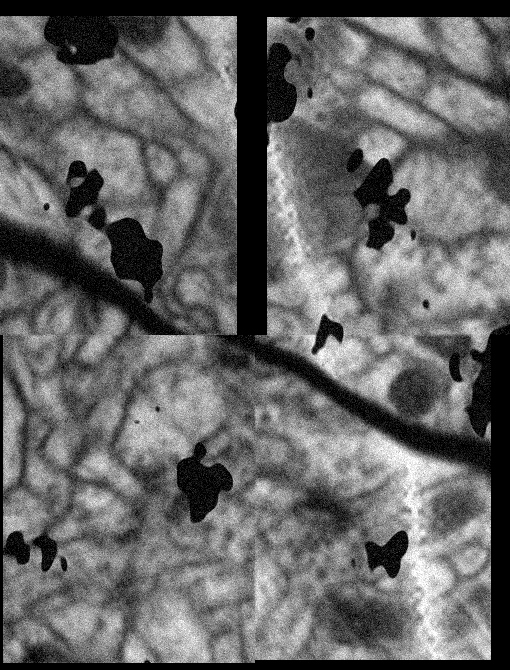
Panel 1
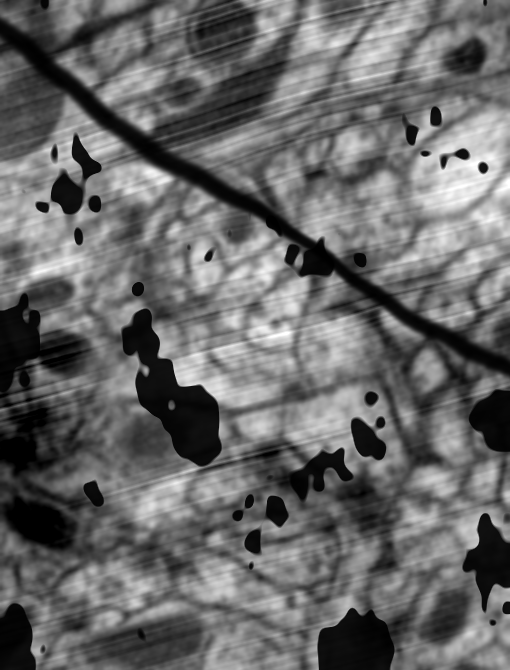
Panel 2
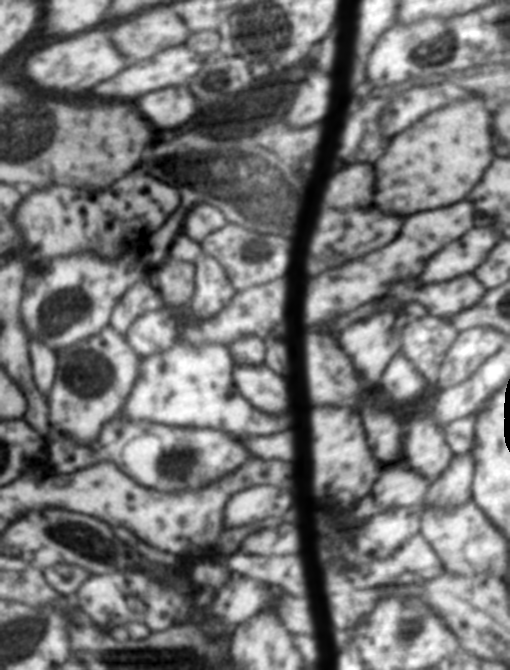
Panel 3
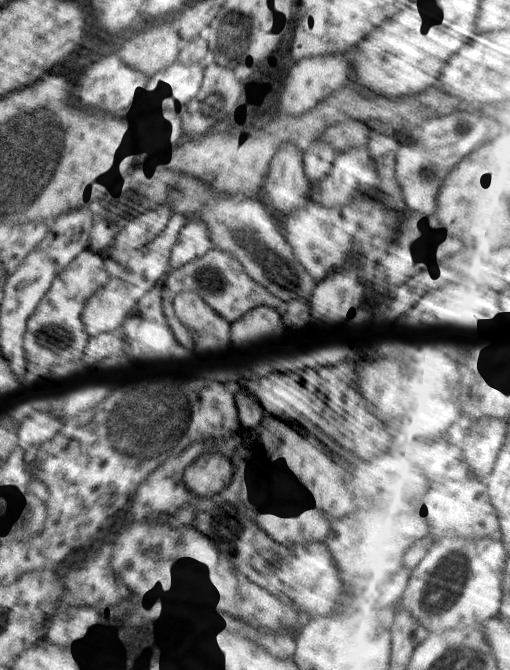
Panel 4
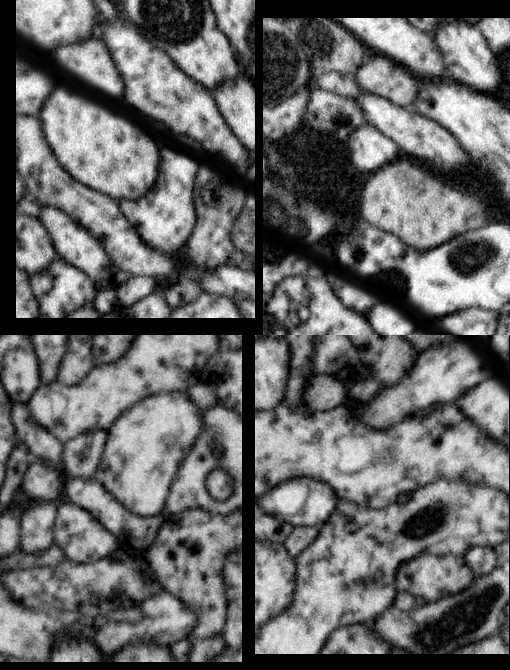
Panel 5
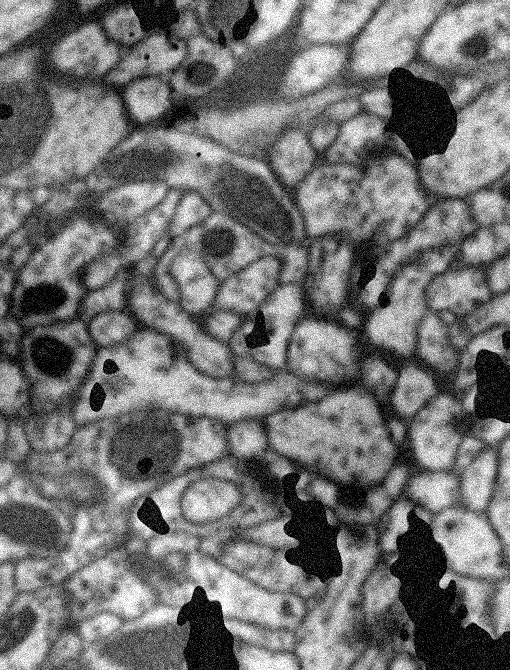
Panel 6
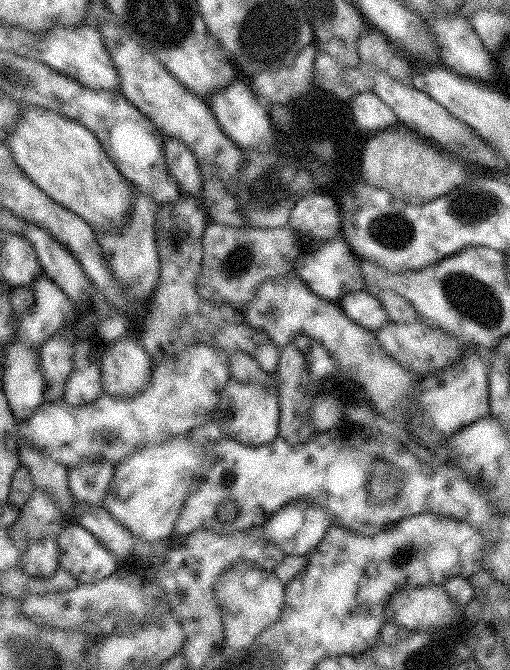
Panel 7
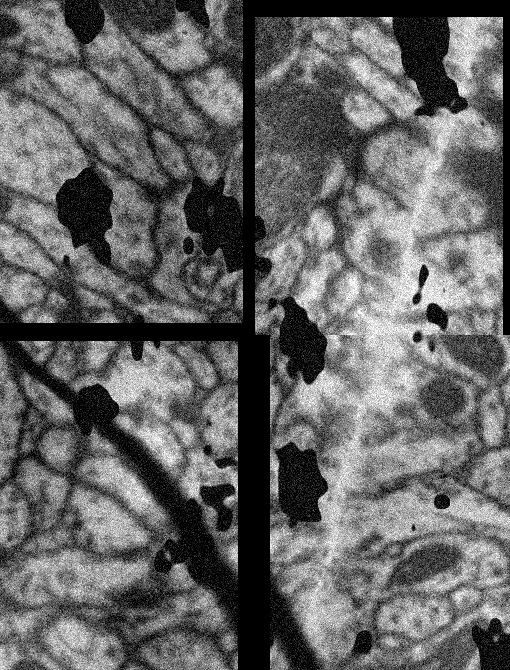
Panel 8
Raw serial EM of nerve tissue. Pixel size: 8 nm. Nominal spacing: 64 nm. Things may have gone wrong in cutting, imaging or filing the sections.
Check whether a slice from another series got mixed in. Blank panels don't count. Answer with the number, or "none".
none

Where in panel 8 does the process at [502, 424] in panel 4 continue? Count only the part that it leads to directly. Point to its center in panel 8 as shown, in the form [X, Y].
[46, 490]

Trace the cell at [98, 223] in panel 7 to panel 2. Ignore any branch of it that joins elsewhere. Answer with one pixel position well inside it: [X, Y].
[455, 170]

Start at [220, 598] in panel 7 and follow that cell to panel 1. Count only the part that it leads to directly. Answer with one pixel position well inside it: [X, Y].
[255, 582]

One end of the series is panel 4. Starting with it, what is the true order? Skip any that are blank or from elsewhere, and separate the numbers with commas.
4, 6, 2, 3, 1, 8, 5, 7

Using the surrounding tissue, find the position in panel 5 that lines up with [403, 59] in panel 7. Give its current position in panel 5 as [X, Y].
[409, 84]

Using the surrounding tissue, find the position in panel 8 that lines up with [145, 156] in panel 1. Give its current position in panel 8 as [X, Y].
[152, 138]

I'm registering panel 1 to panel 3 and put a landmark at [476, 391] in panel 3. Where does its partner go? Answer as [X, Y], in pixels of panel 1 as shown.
[27, 377]

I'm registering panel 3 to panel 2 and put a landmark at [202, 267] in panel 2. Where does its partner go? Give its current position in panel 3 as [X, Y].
[211, 287]

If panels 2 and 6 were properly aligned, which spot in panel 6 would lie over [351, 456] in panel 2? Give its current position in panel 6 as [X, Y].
[344, 467]

